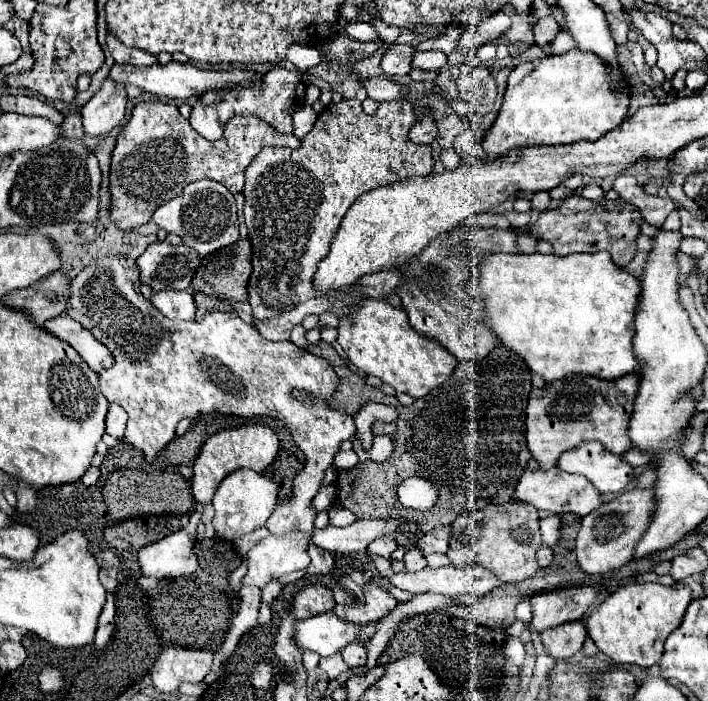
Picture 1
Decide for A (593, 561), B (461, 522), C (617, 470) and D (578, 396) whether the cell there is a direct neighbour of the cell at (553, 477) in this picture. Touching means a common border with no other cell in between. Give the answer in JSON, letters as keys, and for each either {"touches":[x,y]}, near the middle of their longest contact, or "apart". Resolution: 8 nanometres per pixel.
{"A":{"touches":[594,509]},"B":{"touches":[527,503]},"C":{"touches":[585,477]},"D":{"touches":[548,469]}}

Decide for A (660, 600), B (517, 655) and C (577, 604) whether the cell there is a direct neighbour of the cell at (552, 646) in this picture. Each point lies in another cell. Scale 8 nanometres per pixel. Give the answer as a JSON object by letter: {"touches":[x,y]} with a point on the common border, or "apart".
{"A":{"touches":[586,628]},"B":"apart","C":{"touches":[559,624]}}

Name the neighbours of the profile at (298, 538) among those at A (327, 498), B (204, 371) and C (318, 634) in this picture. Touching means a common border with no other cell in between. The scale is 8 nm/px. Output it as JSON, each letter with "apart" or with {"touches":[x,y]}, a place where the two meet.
{"A":"apart","B":{"touches":[291,531]},"C":"apart"}

